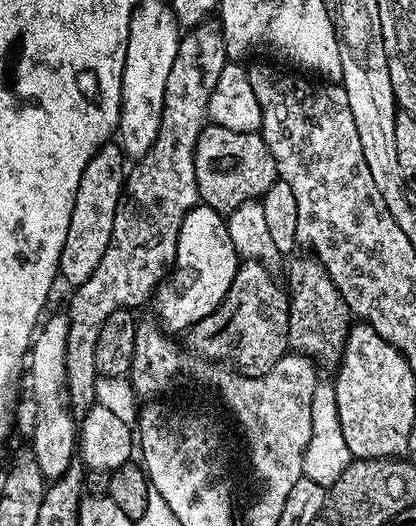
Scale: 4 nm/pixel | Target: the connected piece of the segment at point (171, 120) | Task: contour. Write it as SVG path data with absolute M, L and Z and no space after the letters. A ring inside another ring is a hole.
M205 20L198 25L185 29L180 36L178 56L174 56L174 64L170 68L170 76L166 76L166 92L162 120L158 124L158 136L154 144L135 163L136 166L127 171L126 189L120 193L118 208L114 212L114 232L110 232L110 244L106 248L106 256L102 256L102 264L94 268L90 280L75 287L71 291L72 303L66 307L68 316L68 335L66 336L66 368L68 381L66 389L73 407L87 408L95 399L96 373L96 337L102 332L102 324L106 324L106 316L121 308L137 308L144 301L151 299L157 286L168 276L176 261L176 245L178 232L182 228L182 220L188 210L198 205L200 193L194 160L198 136L204 131L209 121L208 105L210 96L218 84L218 76L222 76L222 68L226 64L224 53L224 34L220 31L219 21Z

